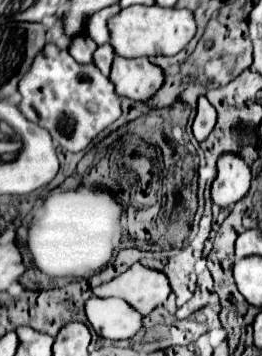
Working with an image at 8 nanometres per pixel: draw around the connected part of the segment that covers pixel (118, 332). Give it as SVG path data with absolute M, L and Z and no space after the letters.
M91 297L85 311L91 327L105 339L131 339L143 327L143 315L123 299Z

